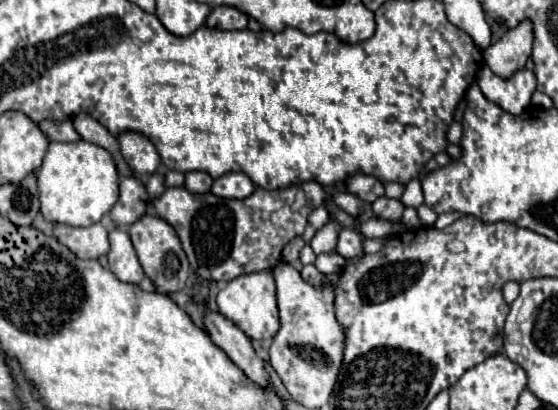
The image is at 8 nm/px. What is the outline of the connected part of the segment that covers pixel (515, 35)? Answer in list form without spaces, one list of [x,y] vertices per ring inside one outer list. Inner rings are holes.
[[[528,20],[520,22],[514,30],[508,30],[496,44],[488,46],[482,56],[484,64],[500,78],[510,78],[526,66],[532,52],[532,24]]]

